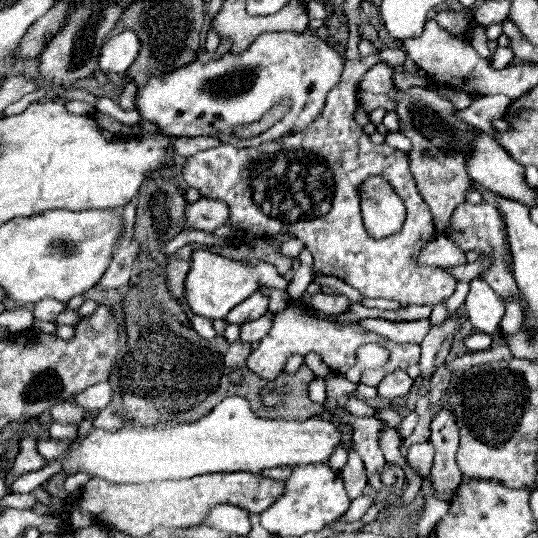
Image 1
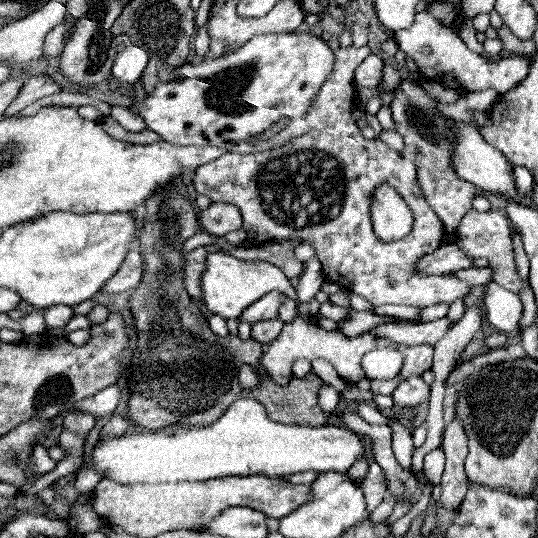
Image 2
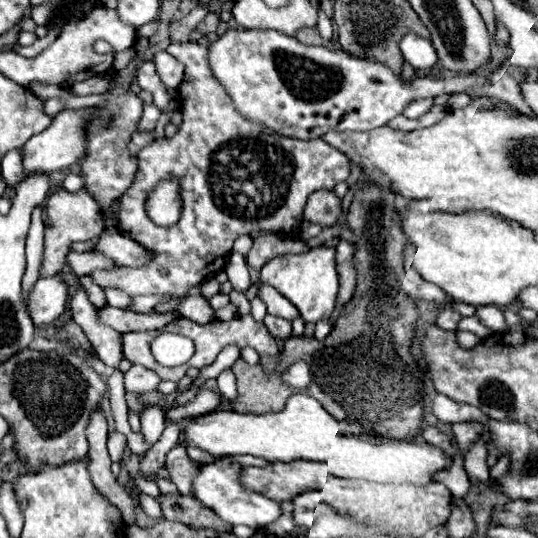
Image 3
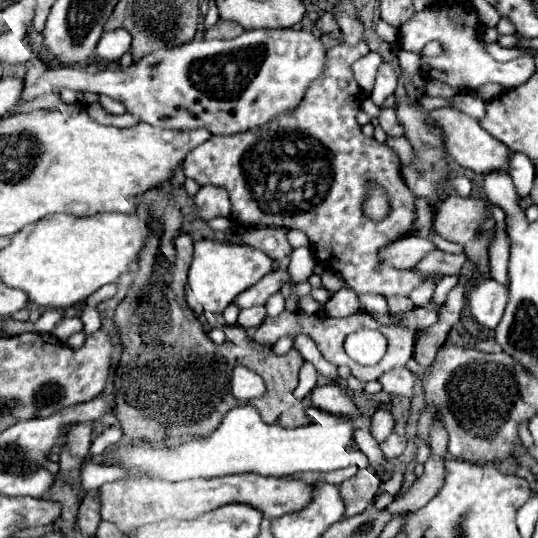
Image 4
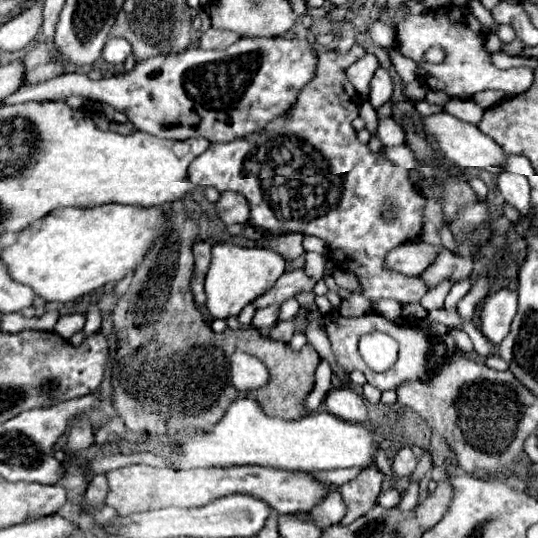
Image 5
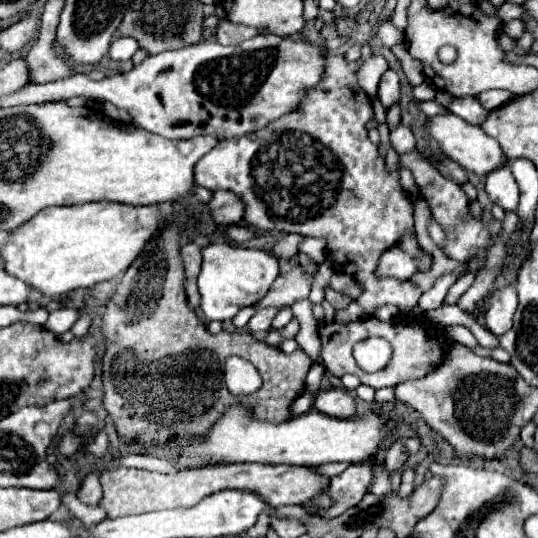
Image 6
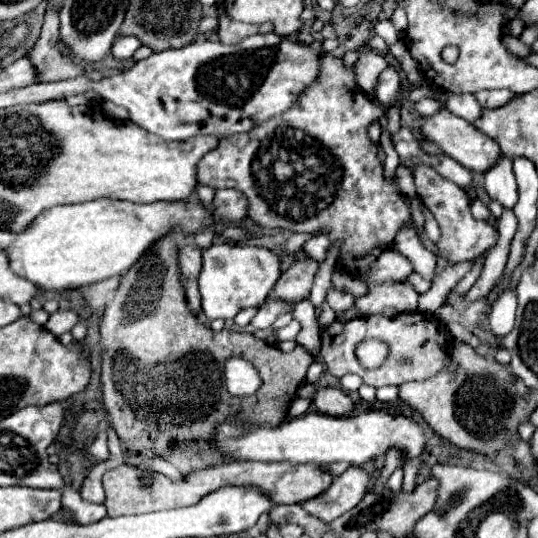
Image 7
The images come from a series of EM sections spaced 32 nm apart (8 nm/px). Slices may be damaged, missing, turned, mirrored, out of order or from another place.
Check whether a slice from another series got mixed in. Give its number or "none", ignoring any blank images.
none

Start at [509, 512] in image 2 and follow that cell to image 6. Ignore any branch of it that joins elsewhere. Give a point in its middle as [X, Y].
[477, 535]

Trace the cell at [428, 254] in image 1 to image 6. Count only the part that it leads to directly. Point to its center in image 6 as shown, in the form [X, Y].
[396, 264]

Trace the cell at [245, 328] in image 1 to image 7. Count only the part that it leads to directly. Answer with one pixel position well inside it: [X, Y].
[266, 316]

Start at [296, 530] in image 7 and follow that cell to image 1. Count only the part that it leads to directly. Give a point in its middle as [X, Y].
[313, 497]

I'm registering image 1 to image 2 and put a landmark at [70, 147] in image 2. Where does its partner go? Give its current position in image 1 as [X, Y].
[62, 143]

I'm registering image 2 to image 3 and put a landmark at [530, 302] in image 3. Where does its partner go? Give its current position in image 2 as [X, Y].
[15, 303]

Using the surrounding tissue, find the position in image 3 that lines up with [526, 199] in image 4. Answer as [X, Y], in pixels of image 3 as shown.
[9, 195]

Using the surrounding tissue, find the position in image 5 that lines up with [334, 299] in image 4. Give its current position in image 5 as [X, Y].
[347, 300]

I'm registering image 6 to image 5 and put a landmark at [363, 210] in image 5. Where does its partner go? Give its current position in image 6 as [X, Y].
[359, 211]

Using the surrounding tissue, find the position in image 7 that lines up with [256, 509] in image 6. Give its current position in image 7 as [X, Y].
[256, 509]

